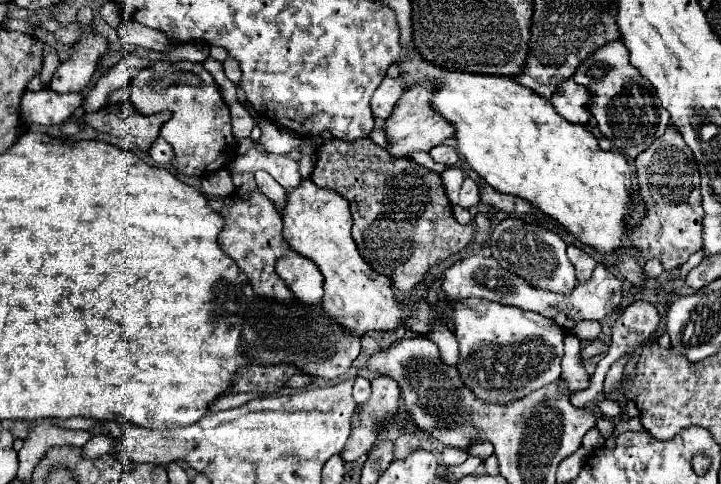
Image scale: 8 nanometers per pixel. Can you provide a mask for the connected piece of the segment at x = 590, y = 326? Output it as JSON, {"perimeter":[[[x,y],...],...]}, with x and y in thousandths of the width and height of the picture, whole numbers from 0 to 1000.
{"perimeter":[[[802,663],[793,676],[793,688],[802,692],[804,700],[827,700],[832,688],[832,667],[829,663]]]}

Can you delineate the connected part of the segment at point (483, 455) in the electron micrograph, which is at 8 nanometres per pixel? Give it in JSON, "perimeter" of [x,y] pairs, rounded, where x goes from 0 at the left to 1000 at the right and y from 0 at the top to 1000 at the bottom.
{"perimeter":[[[670,913],[659,917],[652,926],[650,940],[662,942],[669,950],[674,950],[675,944],[684,938],[684,919],[680,913]]]}

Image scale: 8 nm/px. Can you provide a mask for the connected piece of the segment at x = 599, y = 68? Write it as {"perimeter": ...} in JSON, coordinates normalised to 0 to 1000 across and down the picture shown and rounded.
{"perimeter":[[[863,85],[840,89],[824,105],[807,134],[802,134],[793,163],[818,188],[818,229],[829,250],[832,275],[871,329],[882,329],[885,316],[896,312],[929,258],[926,229],[913,213],[907,180],[885,155],[882,138],[877,138],[871,101]]]}

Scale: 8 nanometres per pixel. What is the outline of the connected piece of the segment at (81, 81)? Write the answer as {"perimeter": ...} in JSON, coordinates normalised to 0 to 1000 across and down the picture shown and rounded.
{"perimeter":[[[125,14],[108,23],[108,48],[119,56],[119,72],[105,89],[105,110],[78,143],[69,167],[69,184],[78,192],[114,192],[128,167],[136,118],[150,101],[150,85],[128,64]]]}

